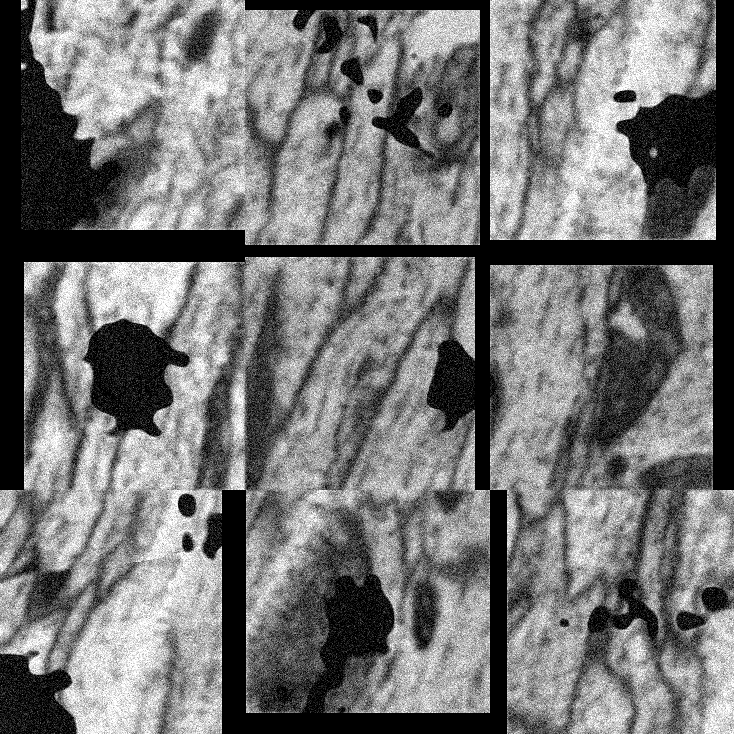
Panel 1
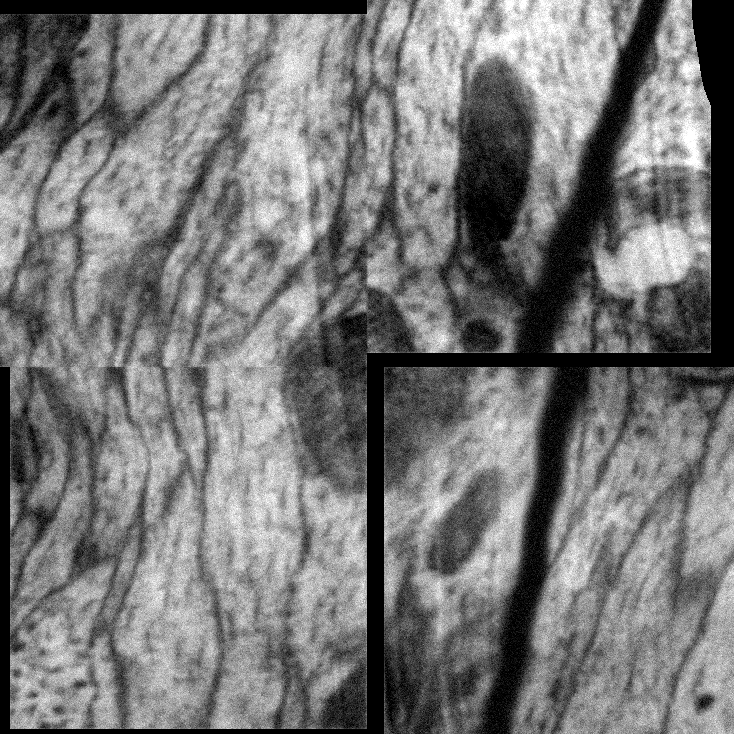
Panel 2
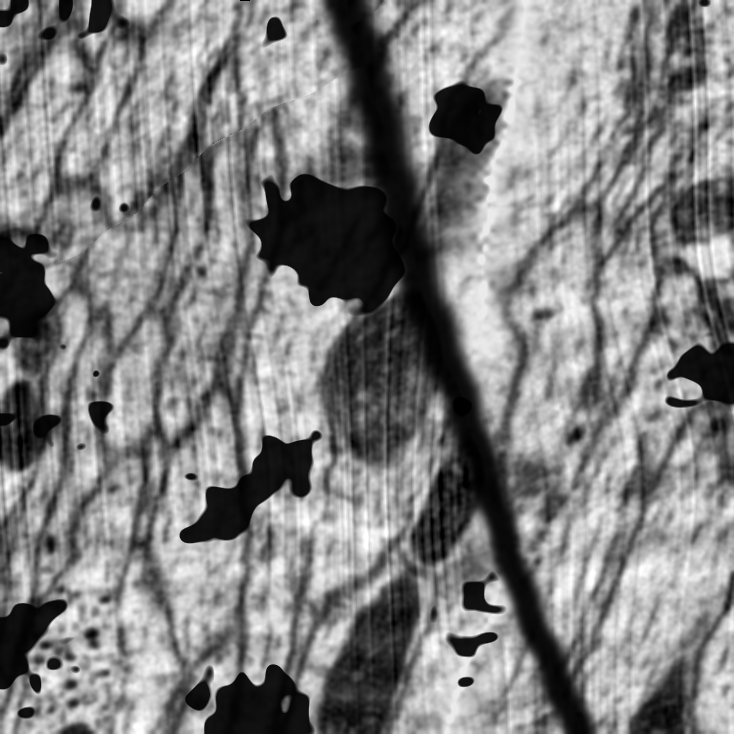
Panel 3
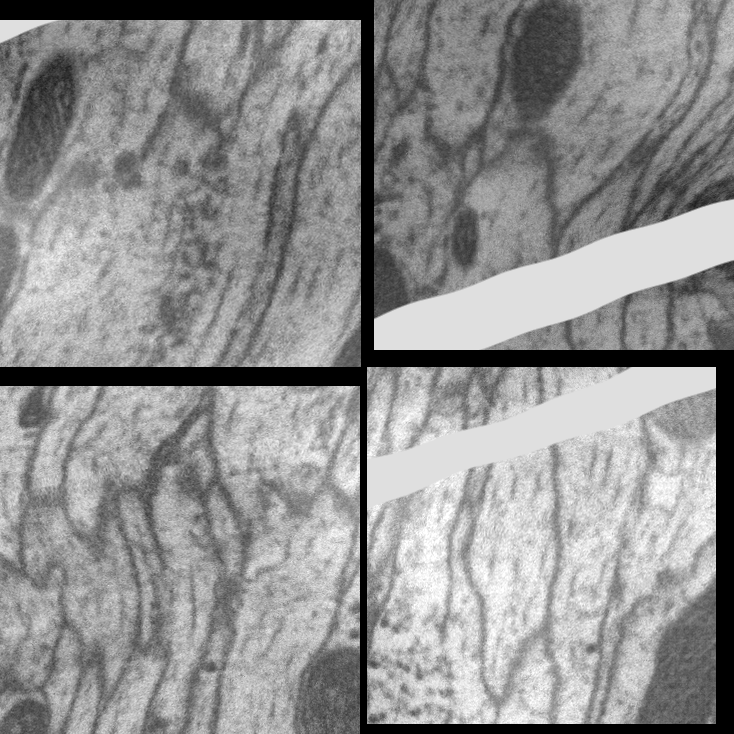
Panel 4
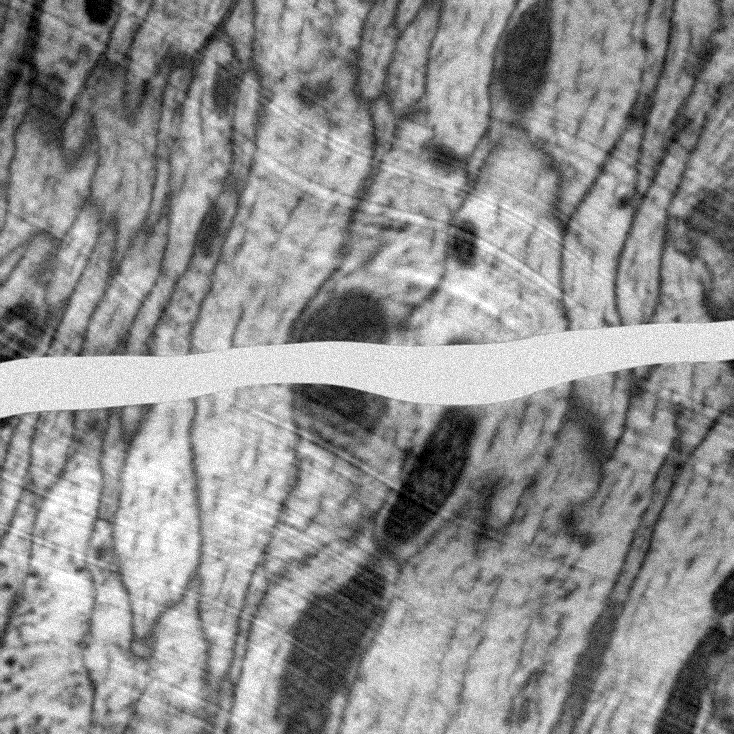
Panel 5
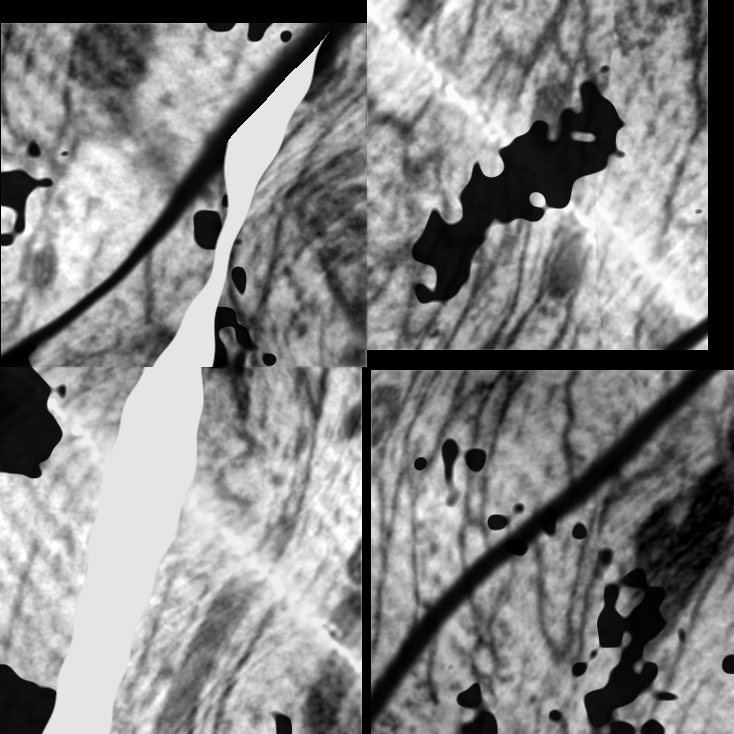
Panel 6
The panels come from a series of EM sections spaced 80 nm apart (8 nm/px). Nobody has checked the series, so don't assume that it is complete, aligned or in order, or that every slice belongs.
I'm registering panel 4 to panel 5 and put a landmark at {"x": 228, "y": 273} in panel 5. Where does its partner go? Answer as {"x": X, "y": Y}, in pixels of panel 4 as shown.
{"x": 250, "y": 626}

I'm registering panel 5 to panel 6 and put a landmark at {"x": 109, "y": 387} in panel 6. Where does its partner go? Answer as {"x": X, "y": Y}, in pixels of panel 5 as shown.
{"x": 554, "y": 464}

